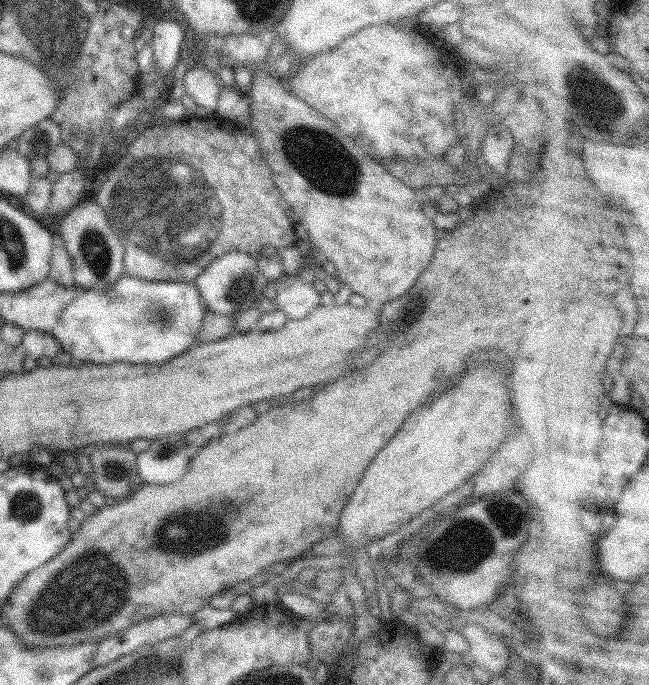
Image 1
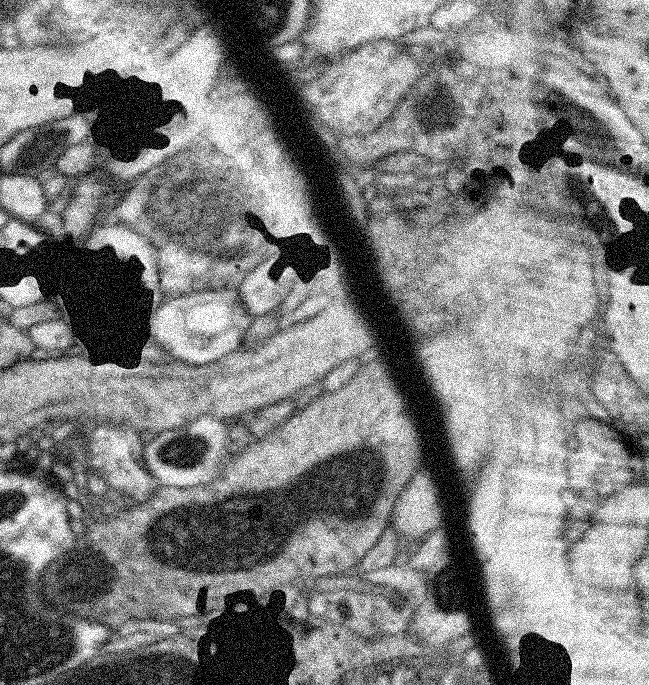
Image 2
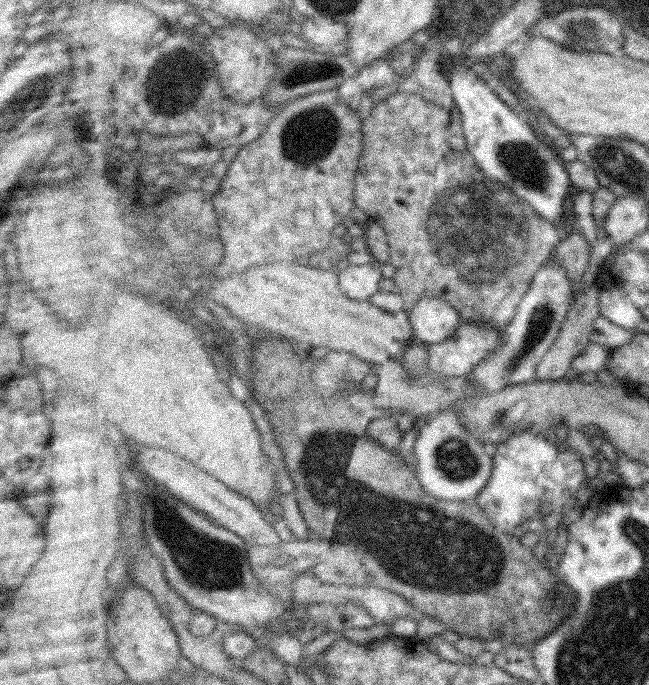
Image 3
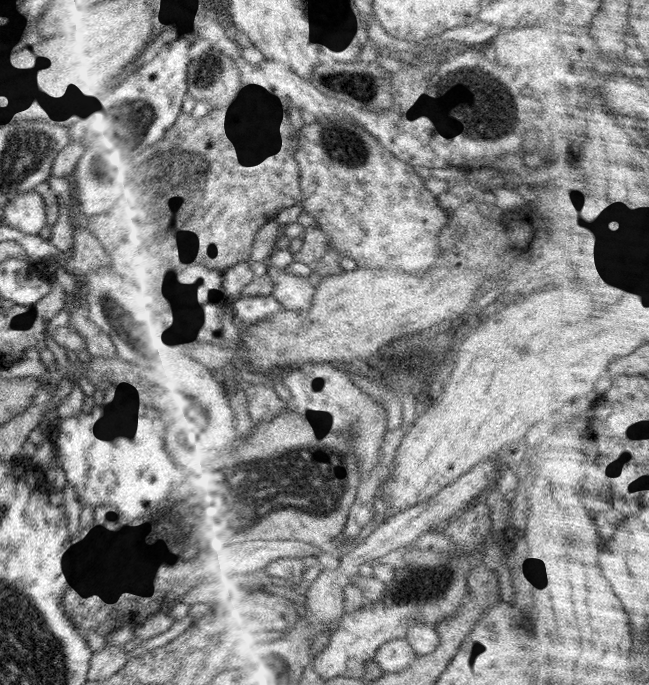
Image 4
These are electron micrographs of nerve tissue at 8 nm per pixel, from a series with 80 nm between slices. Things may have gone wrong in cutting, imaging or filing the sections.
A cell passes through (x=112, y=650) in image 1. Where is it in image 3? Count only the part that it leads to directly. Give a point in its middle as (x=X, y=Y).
(x=516, y=660)

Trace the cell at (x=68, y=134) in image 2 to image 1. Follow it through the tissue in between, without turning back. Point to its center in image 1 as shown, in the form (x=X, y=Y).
(x=37, y=141)

